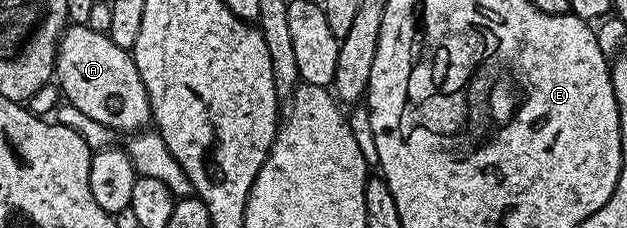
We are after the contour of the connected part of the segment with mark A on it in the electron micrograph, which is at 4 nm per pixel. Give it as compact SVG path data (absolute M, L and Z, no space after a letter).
M70 24L58 37L58 57L54 63L54 71L65 103L80 110L80 114L88 114L92 122L100 122L100 126L115 133L134 132L151 123L150 99L140 78L140 70L136 70L134 65L133 55L127 49L116 46L116 42L112 42L105 31L97 32L90 24Z

